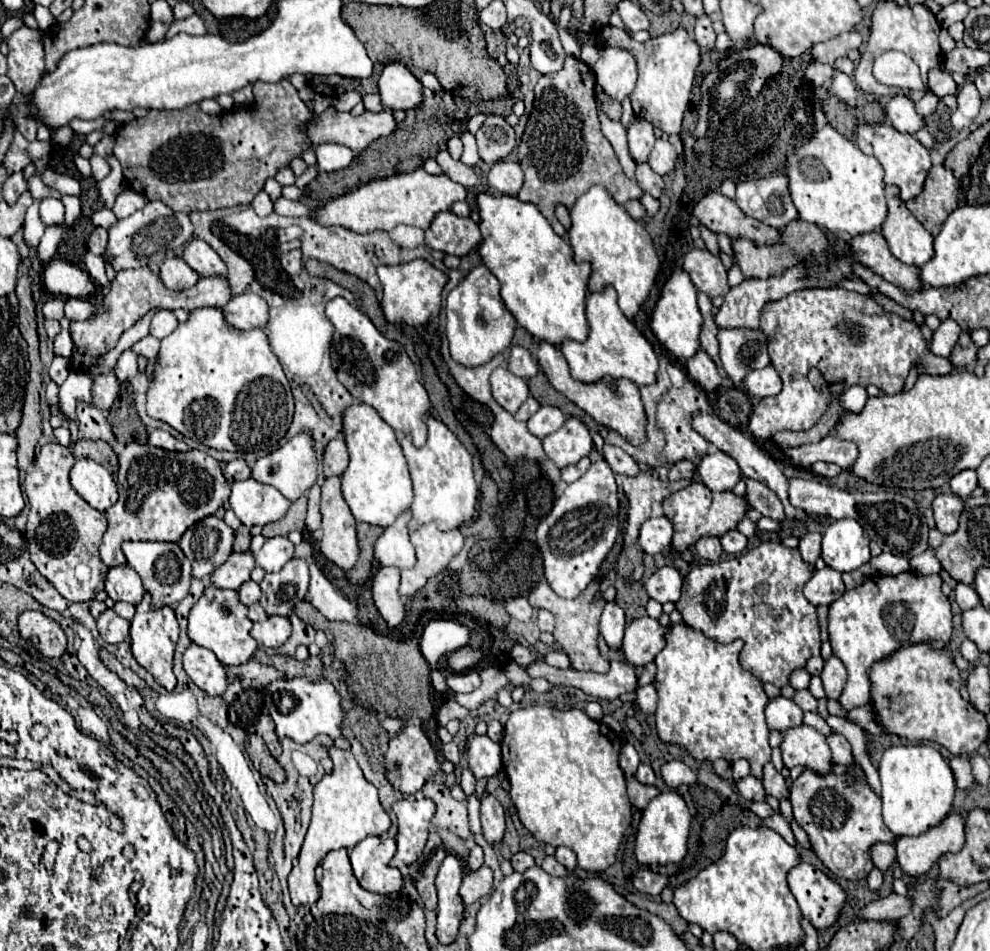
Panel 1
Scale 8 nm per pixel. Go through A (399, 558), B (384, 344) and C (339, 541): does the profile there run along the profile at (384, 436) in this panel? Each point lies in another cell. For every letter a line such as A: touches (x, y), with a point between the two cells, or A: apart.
A: touches (397, 518)
B: touches (379, 415)
C: touches (346, 502)

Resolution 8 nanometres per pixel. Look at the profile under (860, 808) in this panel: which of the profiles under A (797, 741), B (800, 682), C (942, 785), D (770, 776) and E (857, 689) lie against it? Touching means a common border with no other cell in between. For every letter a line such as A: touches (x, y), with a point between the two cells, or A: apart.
A: touches (816, 773)
B: apart
C: touches (882, 819)
D: touches (789, 790)
E: apart

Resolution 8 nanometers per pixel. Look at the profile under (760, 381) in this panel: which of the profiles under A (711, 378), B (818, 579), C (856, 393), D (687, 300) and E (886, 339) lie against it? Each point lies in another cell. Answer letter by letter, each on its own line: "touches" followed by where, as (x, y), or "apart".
A: apart
B: apart
C: apart
D: apart
E: touches (781, 382)

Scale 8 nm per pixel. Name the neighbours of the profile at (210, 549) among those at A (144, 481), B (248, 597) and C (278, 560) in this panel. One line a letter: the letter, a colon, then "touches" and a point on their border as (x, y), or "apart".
A: touches (193, 524)
B: apart
C: apart

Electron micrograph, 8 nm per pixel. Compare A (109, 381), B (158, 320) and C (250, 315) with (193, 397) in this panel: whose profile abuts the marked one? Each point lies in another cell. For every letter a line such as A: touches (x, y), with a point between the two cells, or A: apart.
A: apart
B: touches (171, 332)
C: touches (236, 326)

